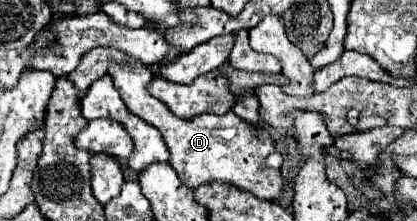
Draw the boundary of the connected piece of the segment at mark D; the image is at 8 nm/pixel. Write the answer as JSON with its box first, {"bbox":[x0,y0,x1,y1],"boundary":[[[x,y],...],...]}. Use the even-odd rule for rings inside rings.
{"bbox":[108,63,282,201],"boundary":[[[112,63],[108,69],[108,75],[112,77],[114,87],[118,89],[126,107],[134,115],[144,119],[146,123],[154,125],[162,133],[164,143],[166,143],[168,153],[170,153],[168,163],[172,165],[172,169],[178,173],[180,181],[186,187],[196,189],[202,183],[224,181],[224,183],[236,185],[244,191],[252,191],[260,199],[278,201],[282,197],[280,171],[270,169],[264,163],[266,157],[276,151],[276,143],[266,129],[258,129],[258,127],[246,123],[244,119],[240,119],[232,111],[228,111],[226,115],[220,115],[220,117],[210,115],[210,113],[198,115],[194,119],[174,117],[174,113],[168,111],[166,103],[162,103],[160,99],[152,97],[146,91],[146,85],[152,79],[152,71],[148,71],[146,67],[130,71],[128,67]]]}

